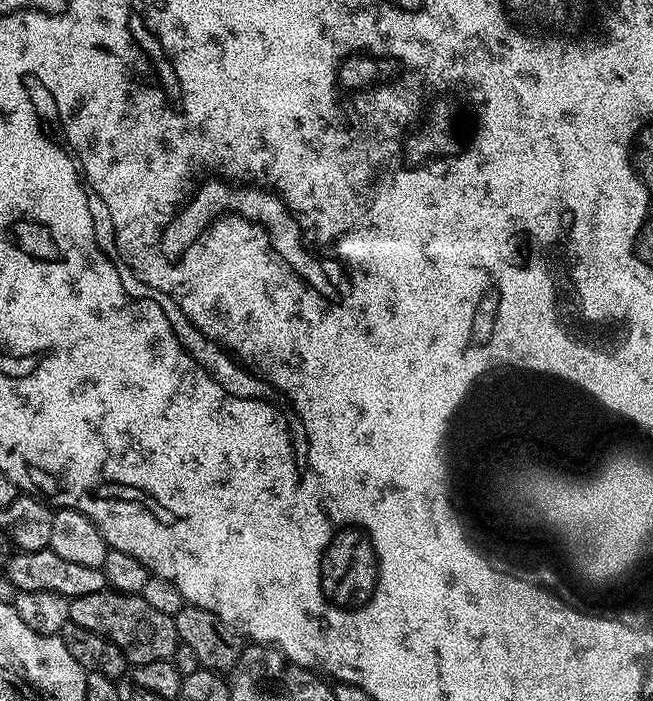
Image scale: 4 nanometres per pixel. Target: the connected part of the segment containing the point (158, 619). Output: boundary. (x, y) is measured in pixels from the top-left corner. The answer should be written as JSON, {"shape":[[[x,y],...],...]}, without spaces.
{"shape":[[[105,590],[98,594],[73,596],[68,601],[68,618],[71,623],[82,626],[82,630],[94,630],[94,634],[114,642],[114,646],[122,650],[132,666],[172,660],[176,648],[181,647],[175,619],[162,614],[162,610],[154,610],[154,606],[150,606],[150,602],[146,602],[143,595],[131,596]]]}

